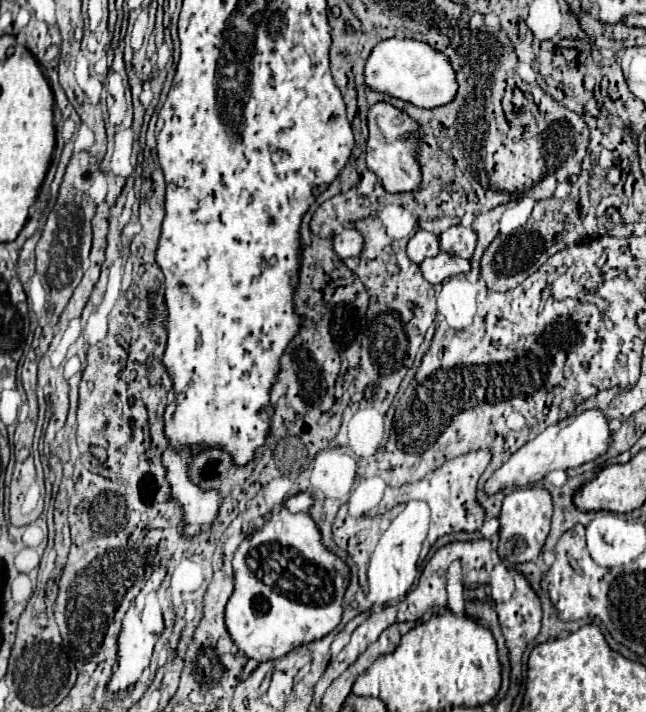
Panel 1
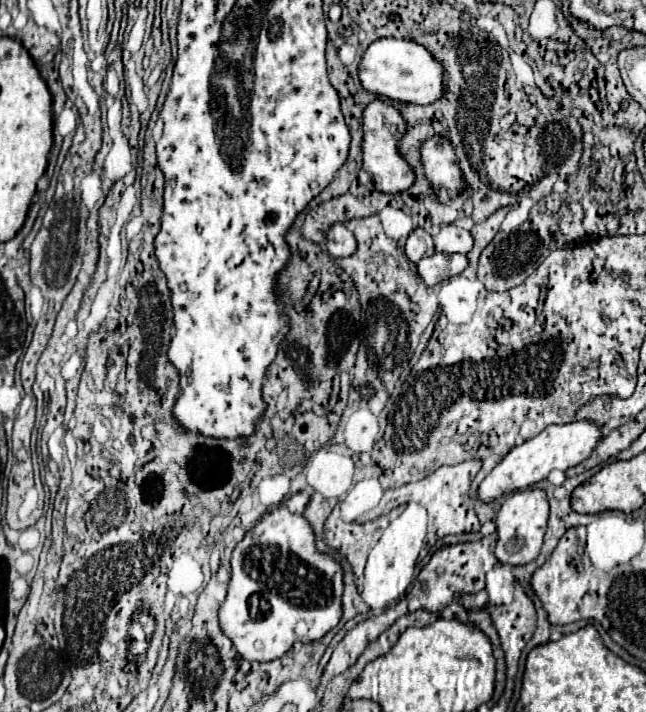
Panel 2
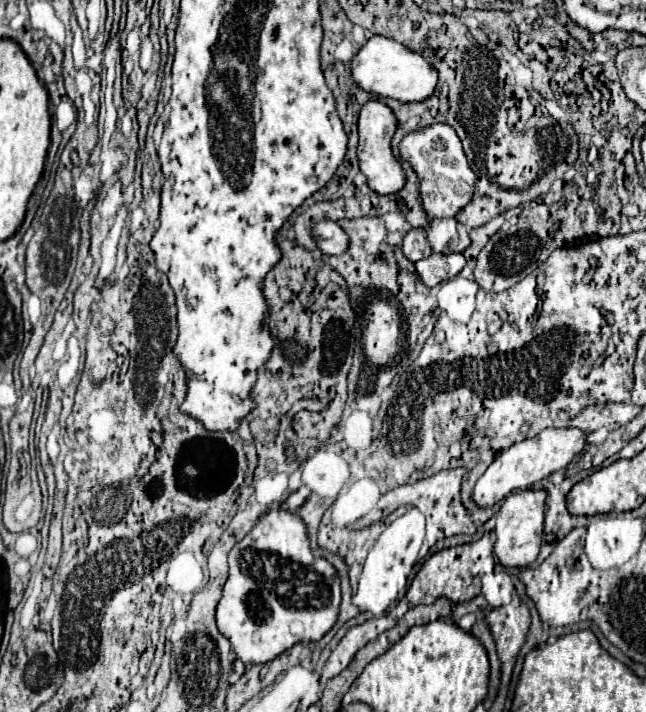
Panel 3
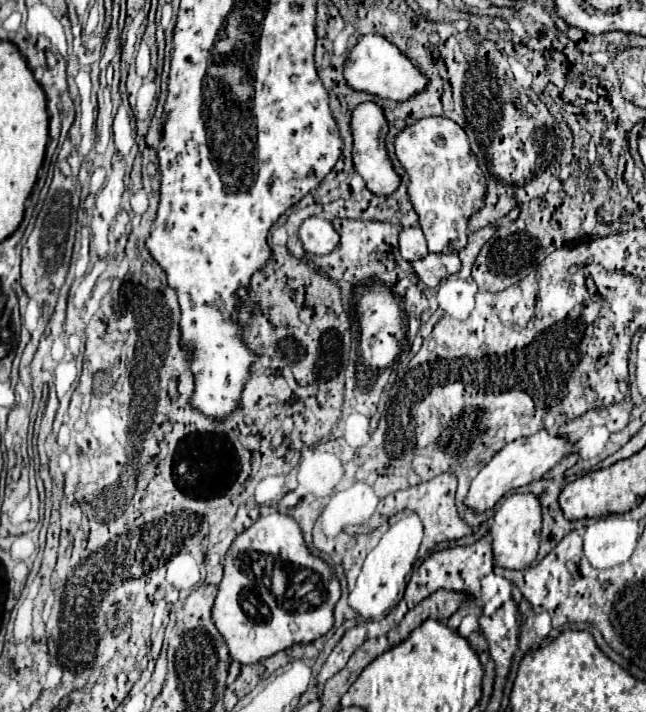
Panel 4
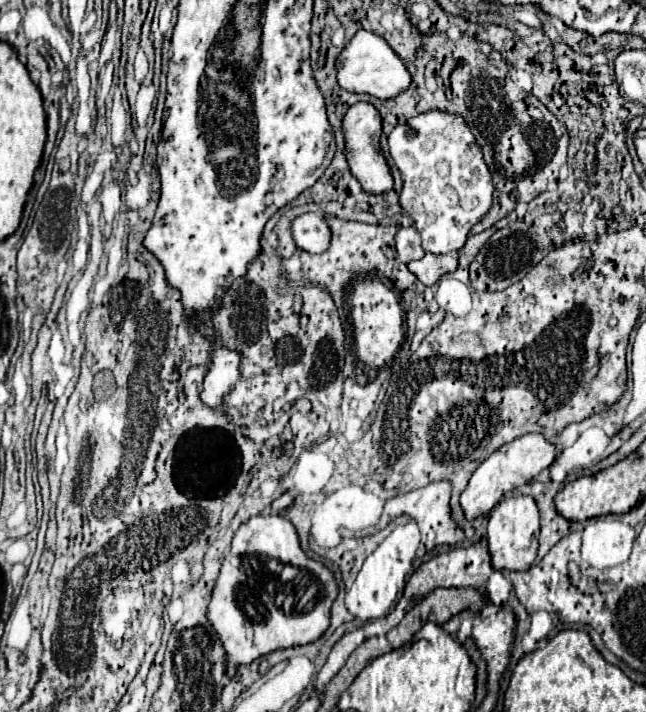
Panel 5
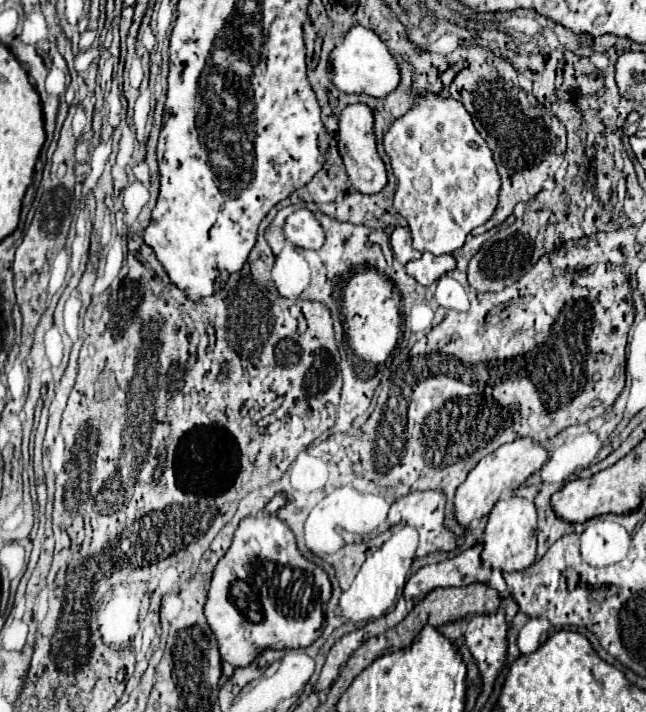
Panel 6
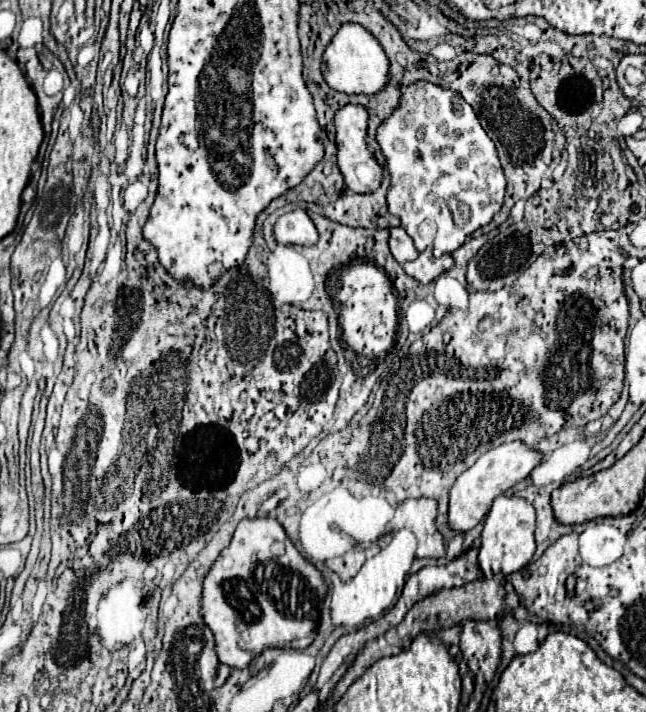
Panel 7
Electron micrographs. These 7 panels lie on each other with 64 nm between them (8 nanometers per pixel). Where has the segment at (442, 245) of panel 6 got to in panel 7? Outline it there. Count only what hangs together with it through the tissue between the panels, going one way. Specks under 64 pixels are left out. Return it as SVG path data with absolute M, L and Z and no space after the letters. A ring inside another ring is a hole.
M424 80L404 86L394 112L380 122L376 142L380 144L390 172L390 188L386 194L388 212L400 220L418 252L426 248L432 248L434 256L454 252L464 244L466 236L490 224L494 214L500 210L506 192L506 176L498 160L496 146L480 126L474 108L458 92Z

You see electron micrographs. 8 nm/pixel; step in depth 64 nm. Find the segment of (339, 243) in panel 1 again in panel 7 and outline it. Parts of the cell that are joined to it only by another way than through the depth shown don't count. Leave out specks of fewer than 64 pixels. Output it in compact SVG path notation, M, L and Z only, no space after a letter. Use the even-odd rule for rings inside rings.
M292 210L276 220L274 238L278 244L312 246L318 240L318 232L304 210Z

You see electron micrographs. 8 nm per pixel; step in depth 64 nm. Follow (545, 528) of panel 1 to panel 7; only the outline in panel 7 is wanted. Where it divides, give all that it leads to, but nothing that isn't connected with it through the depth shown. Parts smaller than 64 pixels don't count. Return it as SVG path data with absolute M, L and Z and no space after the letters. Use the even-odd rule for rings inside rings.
M498 496L492 506L490 512L486 514L484 520L484 528L482 528L482 546L478 552L478 568L484 570L484 576L502 572L512 574L518 572L520 568L524 568L536 550L536 542L534 542L534 512L532 512L532 504L516 498L516 496Z

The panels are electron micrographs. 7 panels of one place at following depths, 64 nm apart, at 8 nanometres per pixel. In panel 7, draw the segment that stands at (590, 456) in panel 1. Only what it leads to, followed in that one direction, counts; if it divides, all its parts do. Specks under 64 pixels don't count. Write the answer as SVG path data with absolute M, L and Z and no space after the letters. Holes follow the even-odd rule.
M510 442L510 444L502 444L496 446L492 450L488 450L486 454L482 454L468 470L464 470L454 486L450 488L450 504L448 504L448 526L454 532L468 532L470 528L474 528L484 514L488 512L488 508L492 506L492 500L496 496L500 496L504 490L512 488L514 484L522 482L540 462L540 452L528 448L526 444L520 442Z

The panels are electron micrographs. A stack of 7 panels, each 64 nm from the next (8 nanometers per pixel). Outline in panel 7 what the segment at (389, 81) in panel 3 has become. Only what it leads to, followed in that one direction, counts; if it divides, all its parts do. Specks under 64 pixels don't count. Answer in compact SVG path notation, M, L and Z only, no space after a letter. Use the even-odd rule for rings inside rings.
M342 24L330 44L326 46L324 54L324 80L330 88L344 92L344 94L376 94L388 82L388 58L376 38L360 24Z

